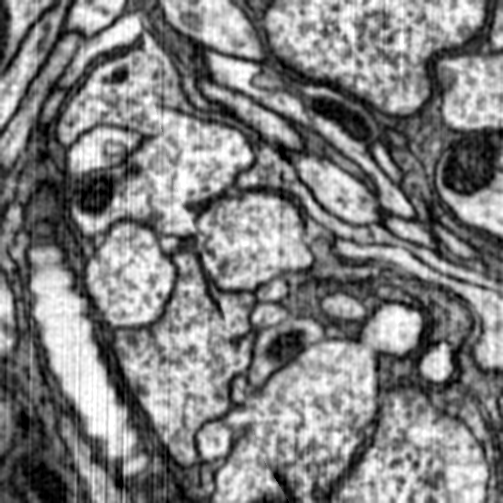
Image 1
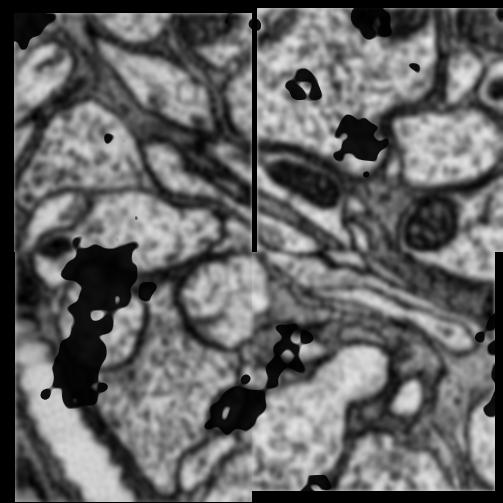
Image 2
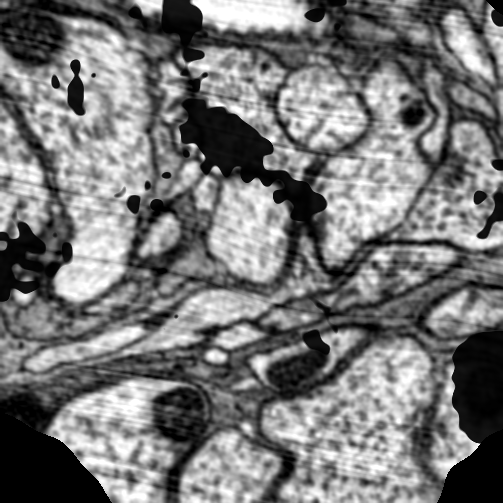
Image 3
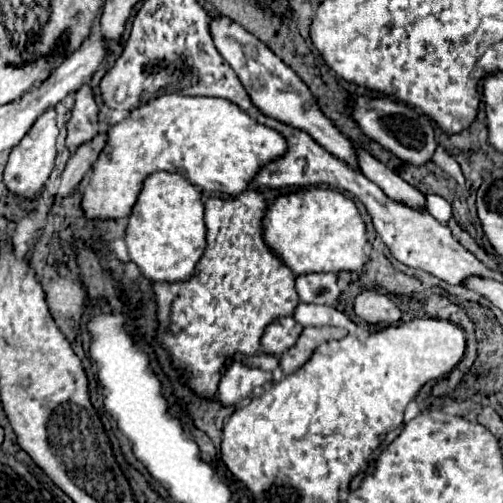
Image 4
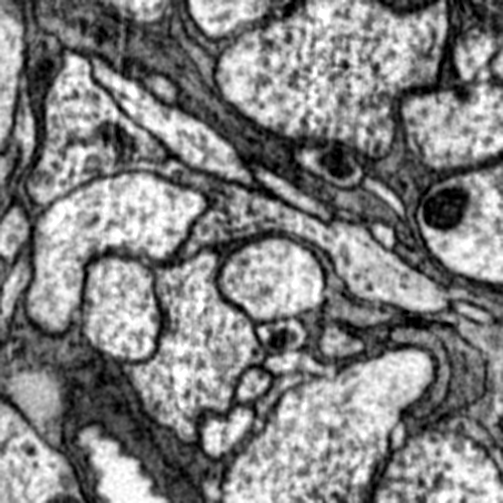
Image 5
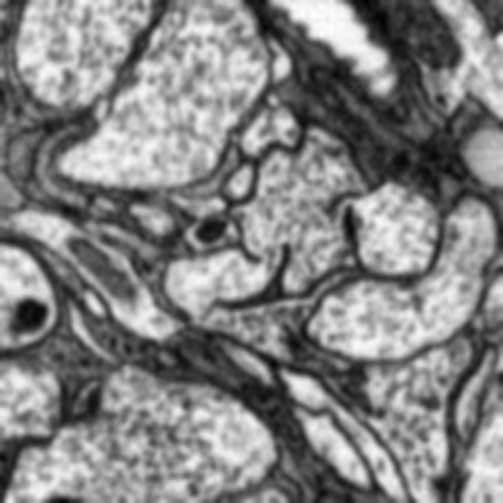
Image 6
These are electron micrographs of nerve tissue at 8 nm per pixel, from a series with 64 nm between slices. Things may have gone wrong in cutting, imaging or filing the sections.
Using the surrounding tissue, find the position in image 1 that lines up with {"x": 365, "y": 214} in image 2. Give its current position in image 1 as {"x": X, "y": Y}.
{"x": 400, "y": 154}

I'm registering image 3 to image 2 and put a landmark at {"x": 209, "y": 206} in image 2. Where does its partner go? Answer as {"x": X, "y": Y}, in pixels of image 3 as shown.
{"x": 346, "y": 277}

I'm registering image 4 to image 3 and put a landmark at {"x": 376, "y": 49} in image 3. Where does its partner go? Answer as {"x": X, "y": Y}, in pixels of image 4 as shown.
{"x": 88, "y": 214}

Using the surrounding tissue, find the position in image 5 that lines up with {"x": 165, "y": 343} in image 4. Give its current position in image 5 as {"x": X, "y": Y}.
{"x": 142, "y": 421}

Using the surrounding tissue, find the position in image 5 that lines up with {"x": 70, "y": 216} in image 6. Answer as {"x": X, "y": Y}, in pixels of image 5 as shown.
{"x": 408, "y": 318}

